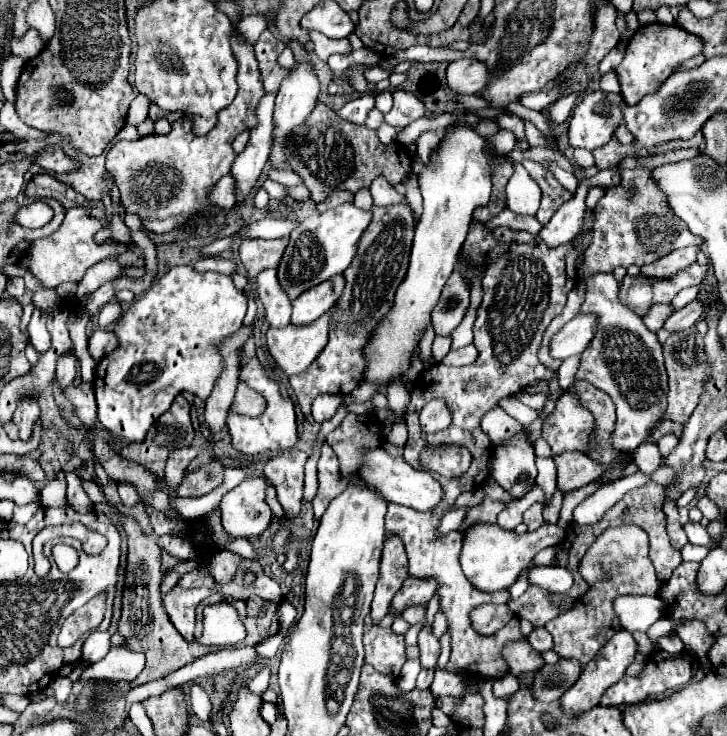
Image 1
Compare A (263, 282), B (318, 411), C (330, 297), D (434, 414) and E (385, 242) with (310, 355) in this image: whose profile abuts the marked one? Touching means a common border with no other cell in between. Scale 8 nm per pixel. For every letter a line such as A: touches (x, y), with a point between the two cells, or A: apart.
A: touches (281, 326)
B: apart
C: touches (311, 322)
D: apart
E: touches (320, 351)

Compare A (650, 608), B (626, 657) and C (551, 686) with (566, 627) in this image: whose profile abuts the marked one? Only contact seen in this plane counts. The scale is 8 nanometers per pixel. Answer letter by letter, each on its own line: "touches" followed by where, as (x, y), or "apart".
A: touches (622, 595)
B: touches (602, 647)
C: touches (573, 659)

